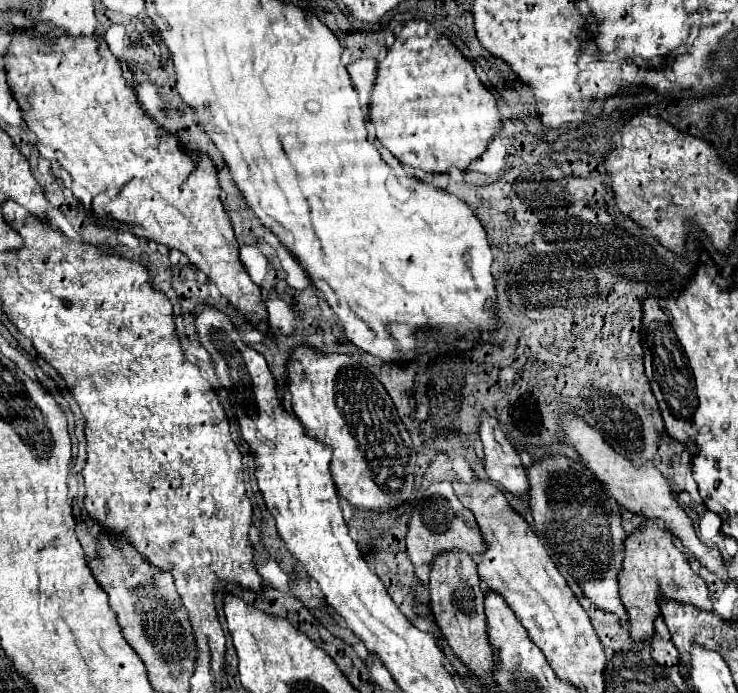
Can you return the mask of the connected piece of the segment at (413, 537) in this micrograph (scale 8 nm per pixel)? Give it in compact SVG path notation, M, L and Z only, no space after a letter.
M434 483L428 487L426 497L414 507L406 547L414 565L432 565L434 557L446 551L464 551L470 557L478 557L486 551L486 541L482 541L482 533L474 521L474 515L464 505L460 505L452 485Z

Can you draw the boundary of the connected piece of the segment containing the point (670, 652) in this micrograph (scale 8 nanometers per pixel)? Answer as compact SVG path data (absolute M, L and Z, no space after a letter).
M662 617L656 619L656 633L652 637L652 659L662 665L662 667L672 667L678 663L678 651L674 647L674 643L670 641L670 633L668 633L668 627L664 625Z

